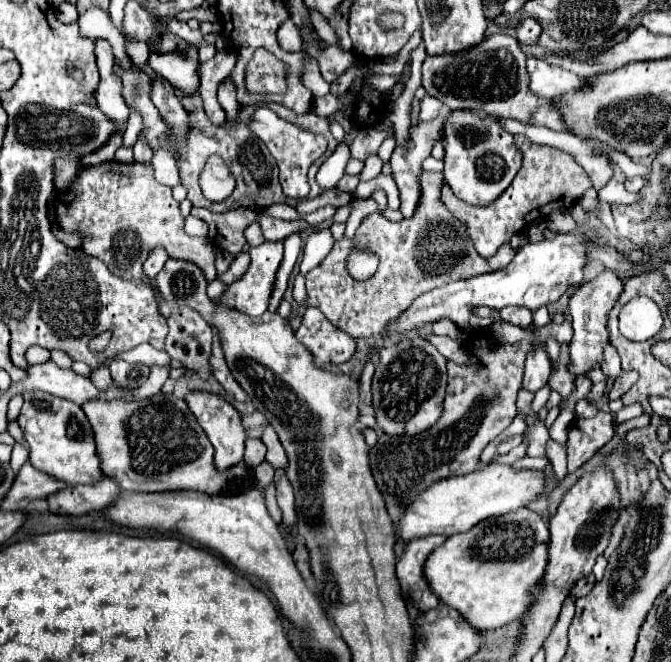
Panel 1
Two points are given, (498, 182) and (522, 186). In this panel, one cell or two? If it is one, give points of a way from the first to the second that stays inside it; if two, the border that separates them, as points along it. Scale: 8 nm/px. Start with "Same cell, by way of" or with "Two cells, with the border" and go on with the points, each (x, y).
Two cells, with the border (464, 201), (471, 205), (486, 206), (486, 204), (494, 203), (497, 199), (501, 198), (501, 195), (509, 188), (522, 165), (522, 155), (516, 145)

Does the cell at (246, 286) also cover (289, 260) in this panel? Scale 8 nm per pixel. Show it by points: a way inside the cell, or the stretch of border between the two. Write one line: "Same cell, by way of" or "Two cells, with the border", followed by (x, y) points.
Two cells, with the border (268, 312), (269, 299), (272, 298), (272, 290), (276, 282), (276, 274), (279, 270), (281, 261), (284, 257), (283, 242)

